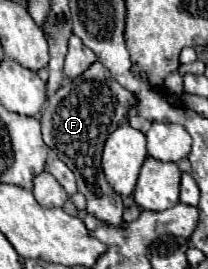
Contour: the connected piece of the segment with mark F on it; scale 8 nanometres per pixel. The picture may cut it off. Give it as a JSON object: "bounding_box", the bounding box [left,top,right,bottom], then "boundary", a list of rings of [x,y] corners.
{"bounding_box":[42,60,136,226],"boundary":[[[98,60],[76,80],[66,82],[50,100],[42,114],[42,134],[44,142],[58,154],[68,168],[76,174],[78,180],[78,192],[86,196],[86,210],[88,214],[118,226],[122,224],[122,212],[124,204],[122,198],[114,192],[114,188],[108,184],[104,172],[102,172],[102,148],[110,132],[116,130],[122,118],[126,118],[128,110],[136,106],[136,94],[122,88],[116,78],[100,64]]]}

